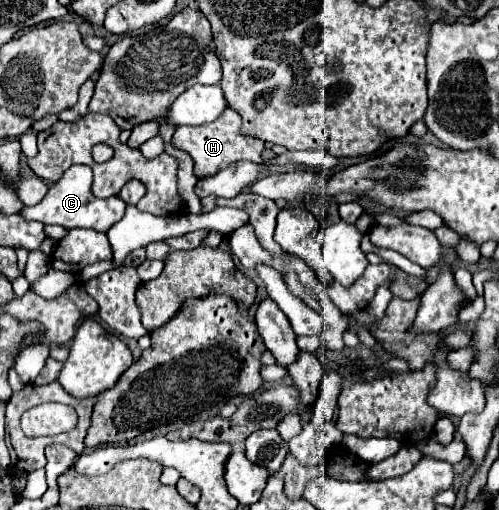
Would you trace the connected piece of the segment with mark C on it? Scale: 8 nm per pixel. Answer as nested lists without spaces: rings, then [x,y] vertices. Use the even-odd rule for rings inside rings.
[[[72,166],[64,172],[64,176],[50,186],[44,200],[32,208],[22,208],[20,214],[24,214],[30,220],[40,220],[44,224],[60,224],[66,228],[92,228],[96,232],[106,232],[110,224],[118,222],[126,212],[126,202],[120,200],[120,196],[110,198],[96,198],[92,194],[92,170],[88,166]]]

